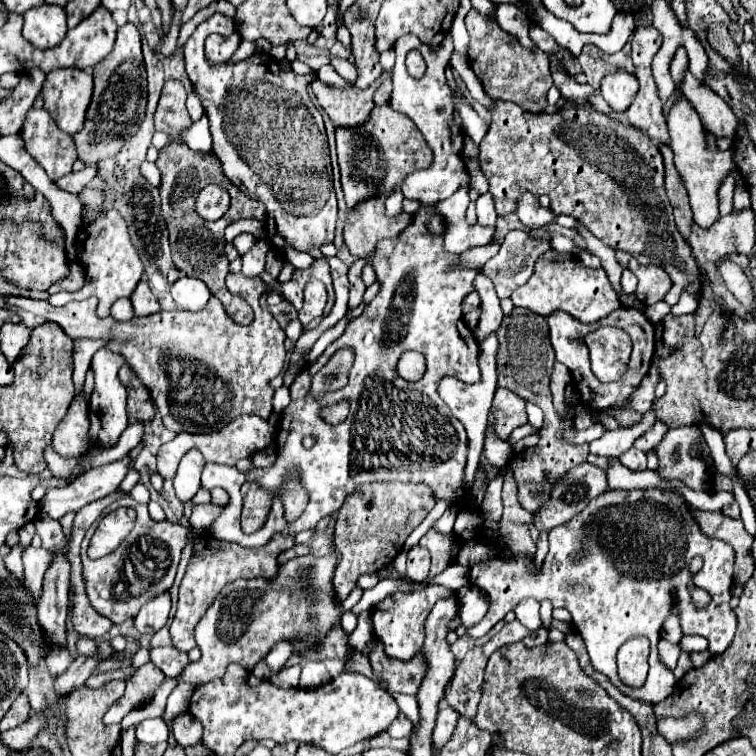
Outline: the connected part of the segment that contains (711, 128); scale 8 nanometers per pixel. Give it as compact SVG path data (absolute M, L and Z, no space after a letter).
M686 70L686 78L682 80L680 90L696 108L702 128L706 132L710 132L714 136L734 138L738 120L732 114L730 106L726 102L722 102L722 98L718 94L714 94L706 84L702 84L698 78L694 78L690 74L690 70Z

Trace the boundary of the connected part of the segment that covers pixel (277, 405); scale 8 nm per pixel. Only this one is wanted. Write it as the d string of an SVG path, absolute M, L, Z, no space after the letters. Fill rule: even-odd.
M282 386L274 394L274 412L282 412L288 404L290 404L290 392L286 386Z

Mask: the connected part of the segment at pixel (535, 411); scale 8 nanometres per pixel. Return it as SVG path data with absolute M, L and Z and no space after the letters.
M526 402L526 412L528 415L528 422L532 426L540 429L544 422L543 411L535 404L532 404L531 402Z

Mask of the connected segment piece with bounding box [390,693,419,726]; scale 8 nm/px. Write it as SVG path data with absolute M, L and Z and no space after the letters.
M390 693L390 695L396 700L399 709L404 712L413 725L416 726L419 720L419 708L416 697L398 693Z

